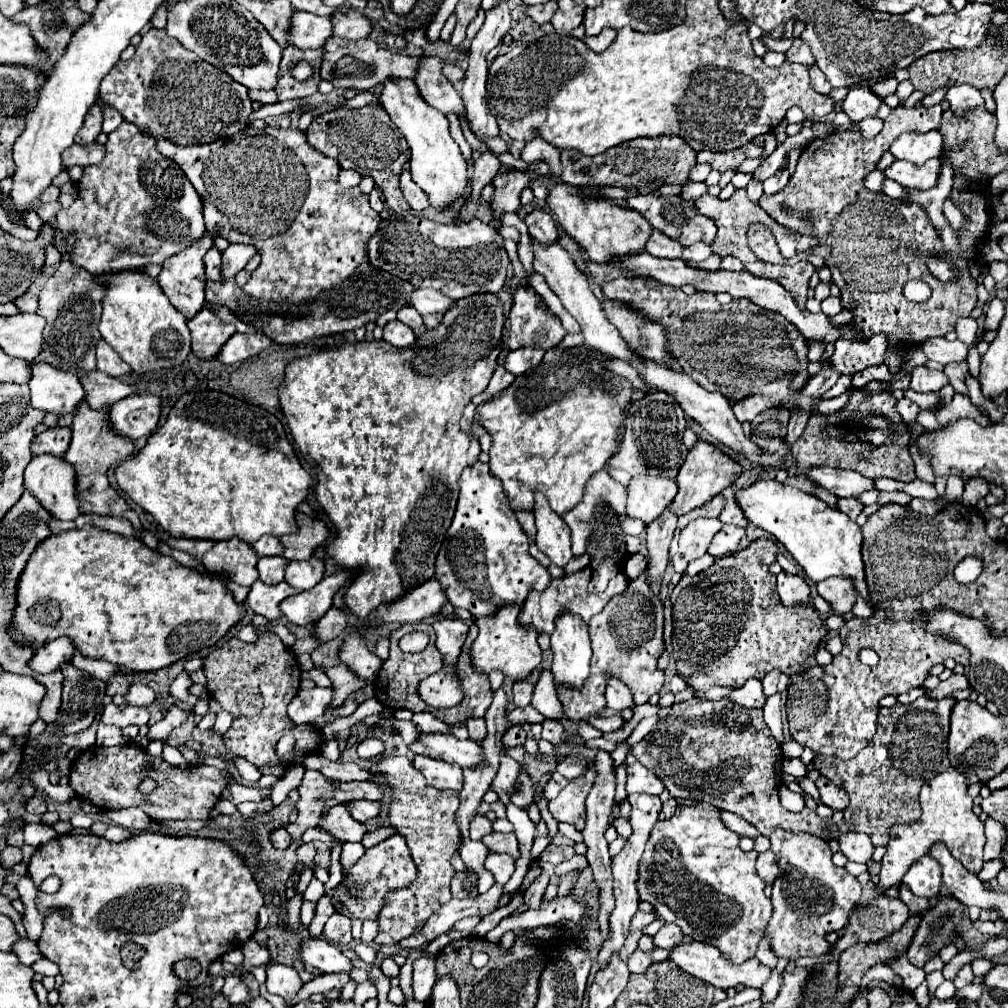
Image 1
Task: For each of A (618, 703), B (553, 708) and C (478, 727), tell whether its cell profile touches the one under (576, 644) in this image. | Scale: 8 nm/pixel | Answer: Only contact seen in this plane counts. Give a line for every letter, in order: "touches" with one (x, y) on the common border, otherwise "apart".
A: apart
B: touches (553, 676)
C: apart

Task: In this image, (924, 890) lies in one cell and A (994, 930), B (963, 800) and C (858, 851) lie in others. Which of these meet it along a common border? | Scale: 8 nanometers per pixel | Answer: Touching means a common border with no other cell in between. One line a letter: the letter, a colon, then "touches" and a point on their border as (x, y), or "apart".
A: apart
B: touches (911, 865)
C: apart

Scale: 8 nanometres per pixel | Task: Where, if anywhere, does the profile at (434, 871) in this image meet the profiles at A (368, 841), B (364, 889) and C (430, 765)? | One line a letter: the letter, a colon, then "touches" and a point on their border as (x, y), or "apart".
A: touches (392, 827)
B: touches (410, 882)
C: touches (430, 784)

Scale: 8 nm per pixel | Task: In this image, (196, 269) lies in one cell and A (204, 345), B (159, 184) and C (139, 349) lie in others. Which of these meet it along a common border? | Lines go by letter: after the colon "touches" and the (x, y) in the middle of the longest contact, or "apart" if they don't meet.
A: touches (196, 314)
B: touches (183, 249)
C: touches (170, 300)

